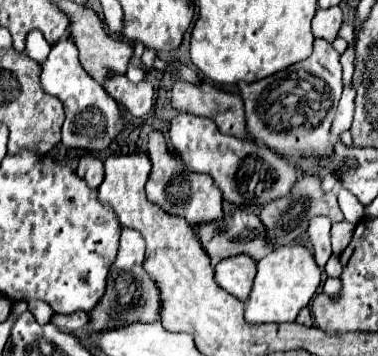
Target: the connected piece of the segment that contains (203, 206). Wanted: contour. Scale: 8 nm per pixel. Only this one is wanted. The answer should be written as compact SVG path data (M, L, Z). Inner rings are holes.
M157 131L151 133L147 149L149 149L151 163L153 163L149 181L145 185L149 201L161 205L171 215L185 217L189 225L197 225L199 221L213 221L213 219L223 217L221 191L215 187L213 179L205 173L195 173L195 171L183 167L183 161L167 149L163 133L157 133Z

